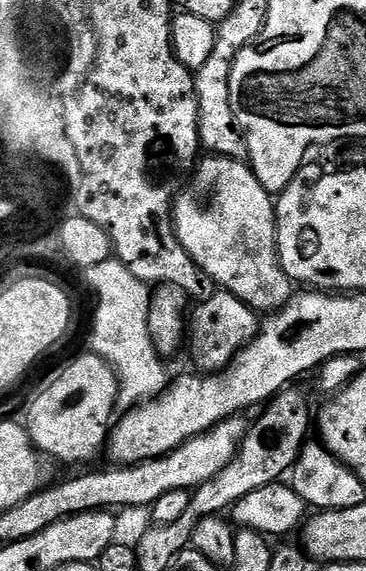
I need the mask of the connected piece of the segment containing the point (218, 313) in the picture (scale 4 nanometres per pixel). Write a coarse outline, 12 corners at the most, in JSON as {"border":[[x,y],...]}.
{"border":[[225,290],[190,316],[203,373],[221,373],[259,333],[259,315]]}

